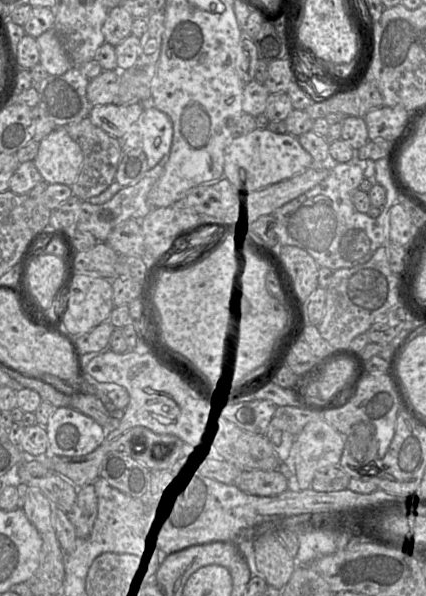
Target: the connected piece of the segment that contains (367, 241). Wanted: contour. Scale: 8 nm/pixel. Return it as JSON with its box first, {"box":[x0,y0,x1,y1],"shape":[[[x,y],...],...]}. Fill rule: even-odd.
{"box":[272,162,390,270],"shape":[[[365,162],[339,163],[330,171],[328,177],[318,185],[286,203],[272,215],[275,217],[275,233],[280,245],[294,246],[306,251],[318,264],[331,270],[352,268],[368,262],[380,247],[387,247],[390,232],[390,209],[382,209],[377,218],[372,218],[365,213],[357,211],[352,203],[353,193],[365,178]]]}

